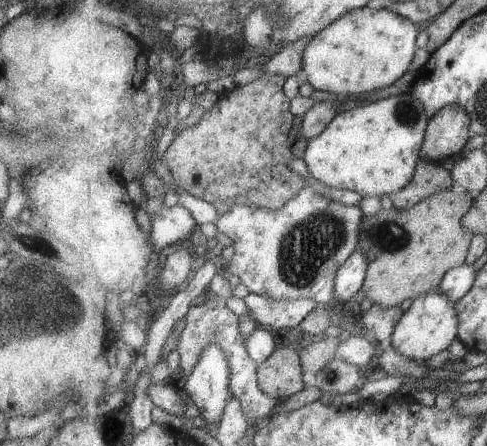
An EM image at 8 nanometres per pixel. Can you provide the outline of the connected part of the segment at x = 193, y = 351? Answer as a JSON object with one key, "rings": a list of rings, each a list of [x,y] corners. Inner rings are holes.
{"rings":[[[204,301],[201,305],[190,307],[186,319],[186,327],[180,333],[177,351],[180,355],[180,367],[183,373],[183,380],[186,379],[197,366],[205,348],[210,344],[218,344],[229,357],[230,364],[230,387],[234,398],[238,398],[242,404],[242,411],[247,415],[251,424],[257,424],[268,420],[273,416],[275,407],[280,401],[270,397],[259,386],[258,368],[259,365],[252,359],[247,348],[243,333],[241,332],[241,319],[234,311],[226,307],[226,303],[218,301]]]}

